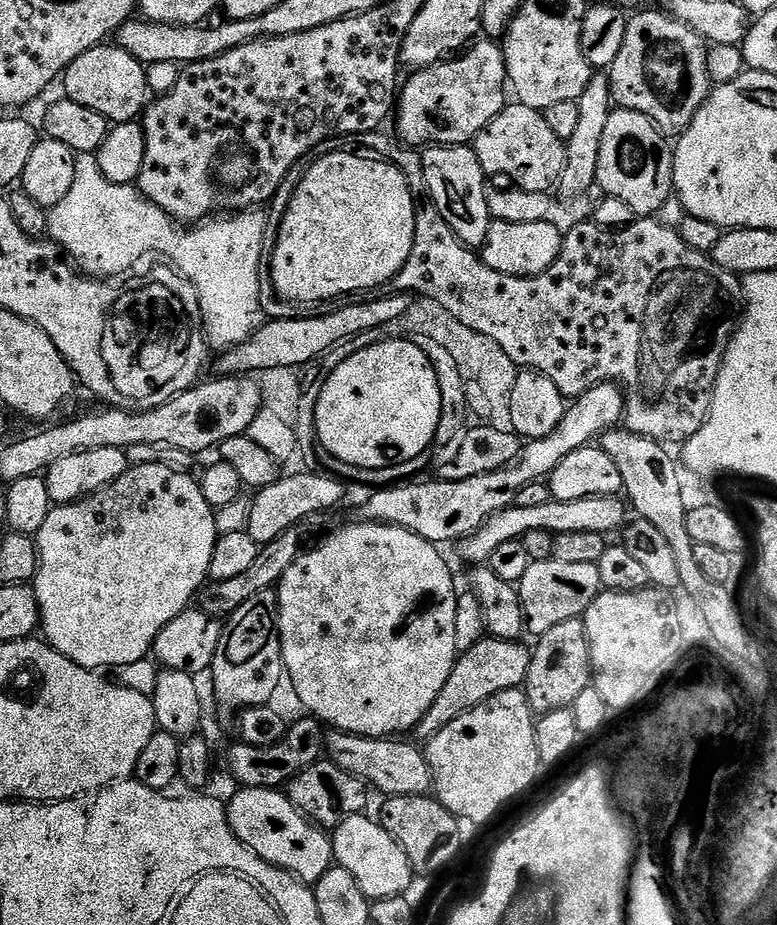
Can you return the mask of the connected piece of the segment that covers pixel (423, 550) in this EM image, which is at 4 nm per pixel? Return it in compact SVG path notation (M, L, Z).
M355 522L337 530L333 536L325 535L324 544L317 546L313 552L305 551L296 557L296 561L286 570L278 585L278 603L280 606L280 645L284 655L284 670L287 683L292 683L300 704L305 713L311 714L321 724L337 732L346 732L350 736L374 736L377 738L396 738L401 734L411 733L416 725L422 722L426 710L434 706L434 698L438 698L442 686L446 686L446 678L450 678L450 670L456 665L456 643L454 642L454 610L458 587L452 581L452 572L446 561L440 557L441 549L422 539L405 528L393 524L374 524L371 522Z

